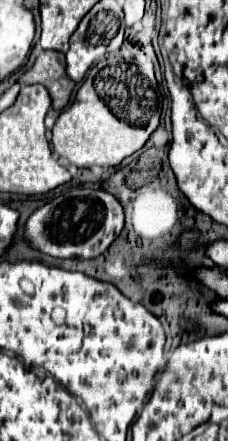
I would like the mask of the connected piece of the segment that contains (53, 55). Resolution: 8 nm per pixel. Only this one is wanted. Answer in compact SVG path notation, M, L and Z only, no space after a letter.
M41 51L35 65L21 75L21 83L45 85L53 99L55 111L61 111L69 103L71 91L75 87L75 83L65 73L65 55L59 51Z

